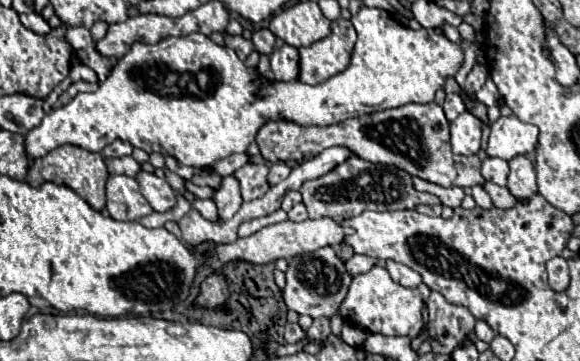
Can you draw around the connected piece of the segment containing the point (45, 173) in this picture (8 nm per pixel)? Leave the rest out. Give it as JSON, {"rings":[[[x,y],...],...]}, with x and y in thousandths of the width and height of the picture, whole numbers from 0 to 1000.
{"rings":[[[102,404],[98,416],[91,416],[88,427],[60,438],[57,454],[50,460],[47,476],[47,510],[53,515],[67,515],[74,504],[95,504],[95,510],[109,510],[126,521],[143,554],[150,554],[157,565],[157,576],[174,582],[181,571],[181,499],[184,499],[184,460],[178,449],[178,432],[167,421],[153,421],[147,410],[136,404]]]}

